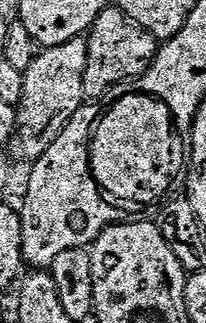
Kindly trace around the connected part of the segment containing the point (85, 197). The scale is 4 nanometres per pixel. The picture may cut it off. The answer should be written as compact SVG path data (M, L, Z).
M96 104L82 105L67 127L63 127L59 139L55 139L55 143L51 143L51 147L32 162L33 170L25 185L25 205L22 204L20 210L25 264L34 270L48 270L62 251L78 248L77 237L95 239L105 230L106 222L97 221L97 213L108 218L113 201L107 197L103 187L95 191L95 175L89 175L87 171L87 135L98 111Z

